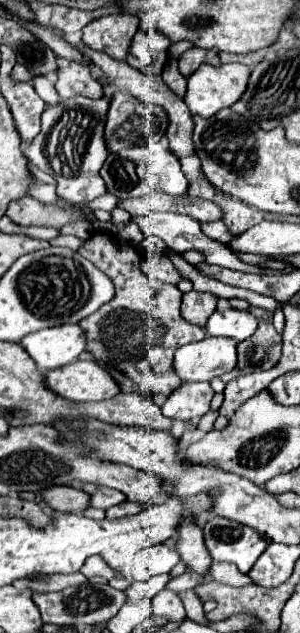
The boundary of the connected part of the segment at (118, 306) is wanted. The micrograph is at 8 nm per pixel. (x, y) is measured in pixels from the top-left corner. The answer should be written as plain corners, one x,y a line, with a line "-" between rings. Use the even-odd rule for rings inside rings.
93,233
79,253
115,283
115,297
79,323
87,333
87,351
97,361
127,373
141,393
167,397
181,385
181,379
173,371
173,353
181,345
205,337
201,327
183,321
179,311
183,293
175,285
147,279
139,269
141,253
119,247
119,243
105,233

